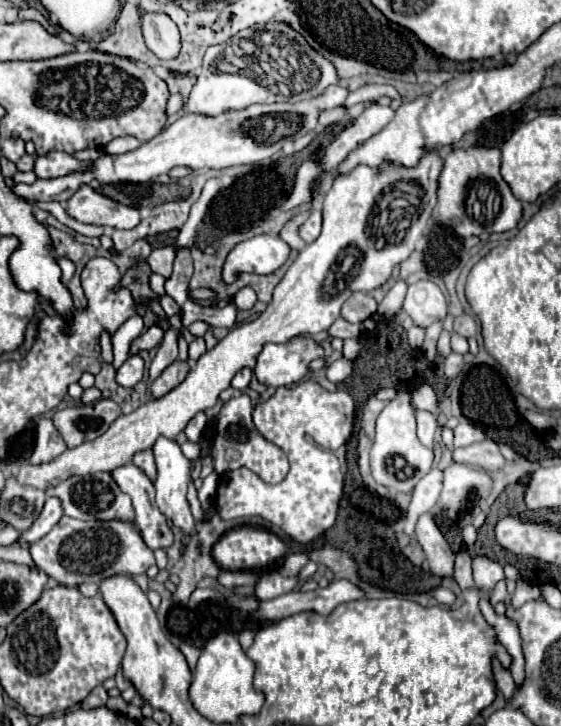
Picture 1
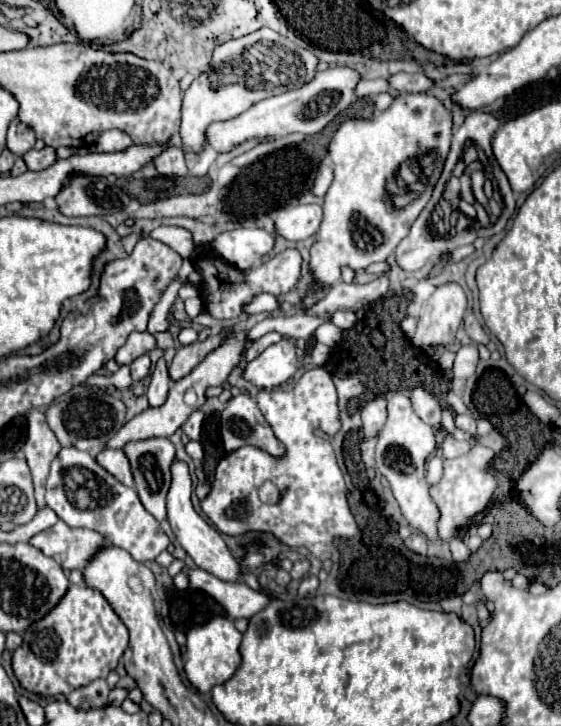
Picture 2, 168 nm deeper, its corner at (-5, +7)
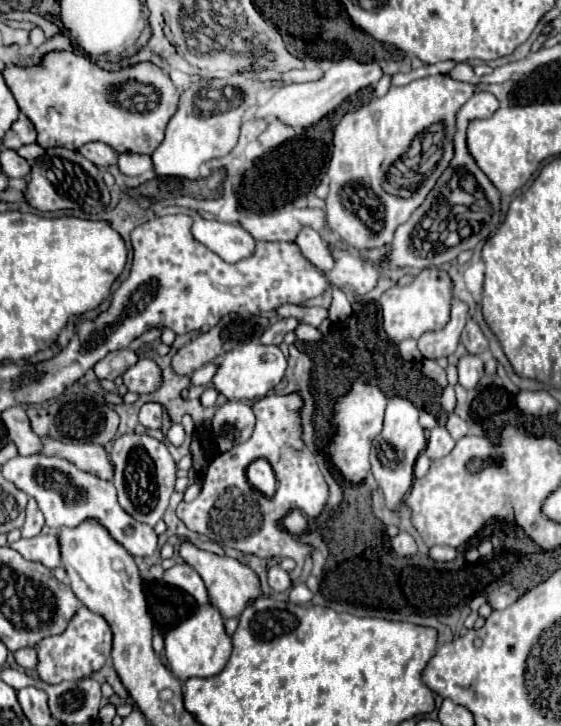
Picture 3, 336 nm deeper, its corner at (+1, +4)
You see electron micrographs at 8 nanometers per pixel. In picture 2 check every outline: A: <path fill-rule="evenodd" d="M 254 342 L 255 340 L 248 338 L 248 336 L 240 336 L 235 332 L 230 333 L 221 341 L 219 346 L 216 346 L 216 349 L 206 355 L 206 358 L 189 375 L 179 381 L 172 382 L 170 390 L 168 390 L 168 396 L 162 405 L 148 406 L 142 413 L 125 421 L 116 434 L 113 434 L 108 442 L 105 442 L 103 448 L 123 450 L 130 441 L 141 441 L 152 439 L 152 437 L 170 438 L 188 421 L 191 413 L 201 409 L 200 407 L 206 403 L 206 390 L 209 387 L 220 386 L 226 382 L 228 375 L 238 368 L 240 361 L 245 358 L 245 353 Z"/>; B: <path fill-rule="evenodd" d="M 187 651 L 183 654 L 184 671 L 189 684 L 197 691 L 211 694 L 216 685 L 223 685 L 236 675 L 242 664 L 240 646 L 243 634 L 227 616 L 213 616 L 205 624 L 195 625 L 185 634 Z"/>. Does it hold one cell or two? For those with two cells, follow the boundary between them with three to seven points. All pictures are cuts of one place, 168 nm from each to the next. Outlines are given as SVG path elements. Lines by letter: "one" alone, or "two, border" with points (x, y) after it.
A: one
B: one

